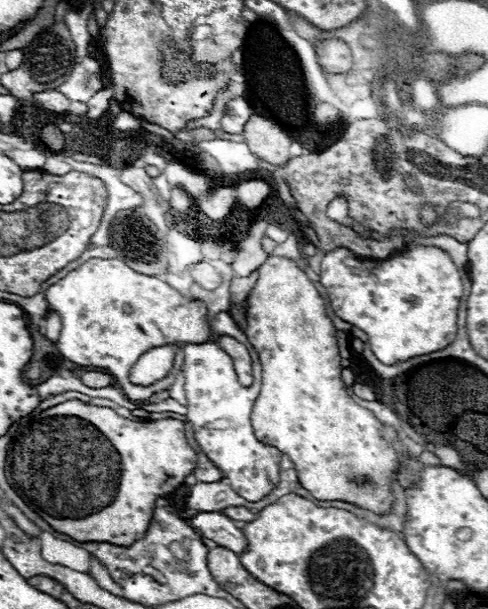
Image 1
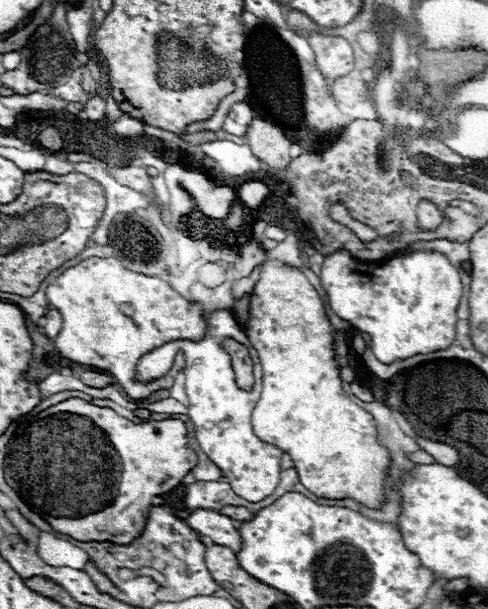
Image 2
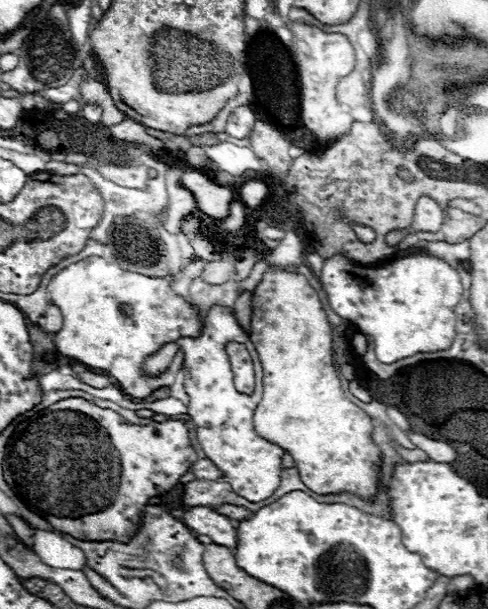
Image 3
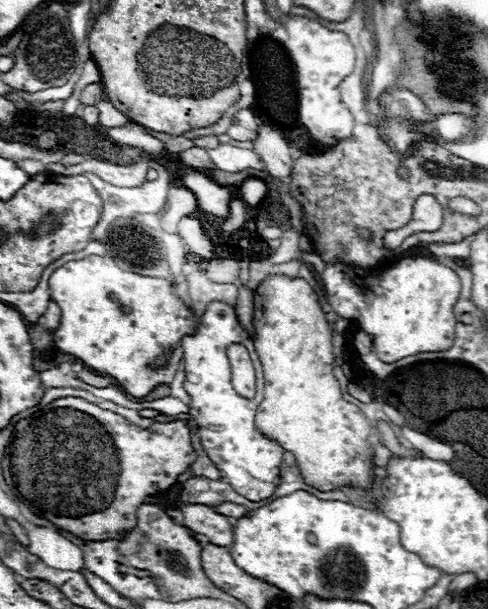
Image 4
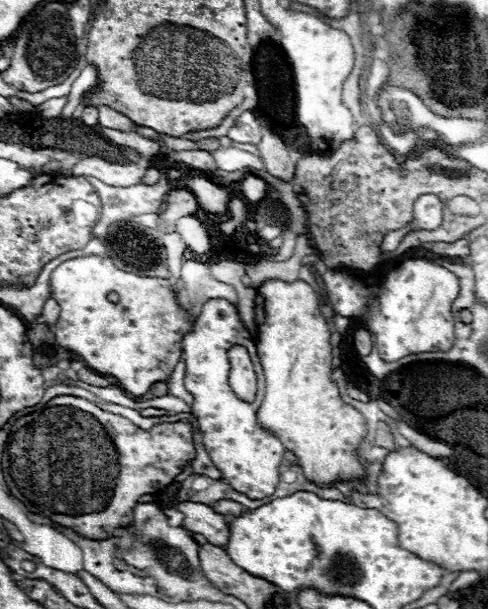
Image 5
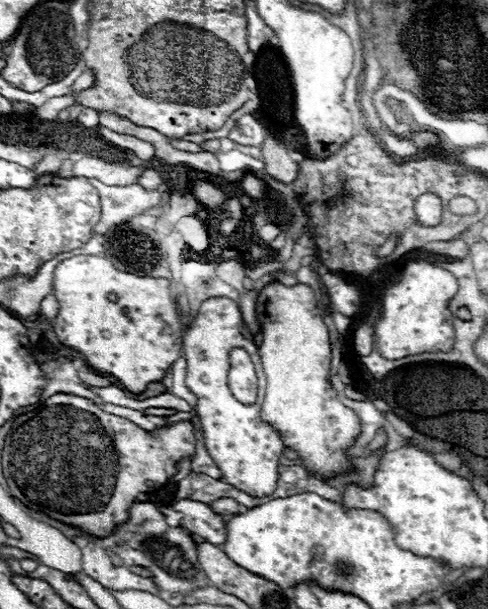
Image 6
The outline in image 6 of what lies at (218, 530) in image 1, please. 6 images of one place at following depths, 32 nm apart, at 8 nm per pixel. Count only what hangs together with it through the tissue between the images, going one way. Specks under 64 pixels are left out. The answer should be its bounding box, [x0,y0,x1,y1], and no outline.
[172,498,226,544]

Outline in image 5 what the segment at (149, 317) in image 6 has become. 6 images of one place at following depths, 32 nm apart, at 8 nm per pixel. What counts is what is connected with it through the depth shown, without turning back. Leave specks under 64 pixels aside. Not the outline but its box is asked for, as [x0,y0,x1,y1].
[52,256,192,396]

